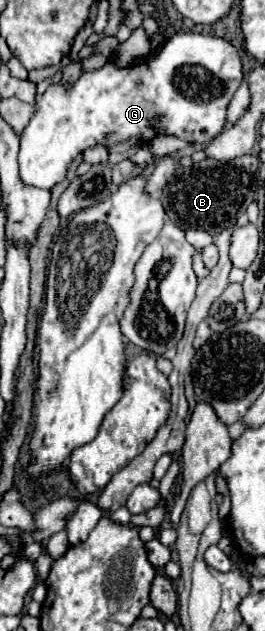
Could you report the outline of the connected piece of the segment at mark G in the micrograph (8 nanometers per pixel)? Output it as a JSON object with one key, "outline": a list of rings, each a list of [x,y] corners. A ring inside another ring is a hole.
{"outline":[[[186,31],[170,37],[162,45],[162,51],[154,53],[152,59],[146,57],[144,61],[126,69],[116,69],[114,63],[108,61],[102,69],[94,73],[82,73],[72,89],[64,89],[62,83],[52,85],[42,97],[36,95],[36,117],[30,119],[24,135],[20,137],[20,181],[30,187],[52,189],[66,177],[70,161],[84,149],[100,141],[112,145],[132,135],[138,135],[142,141],[150,141],[154,135],[166,133],[176,135],[188,143],[206,145],[224,131],[226,109],[242,81],[242,57],[240,51],[228,39],[216,37],[212,33]]]}

